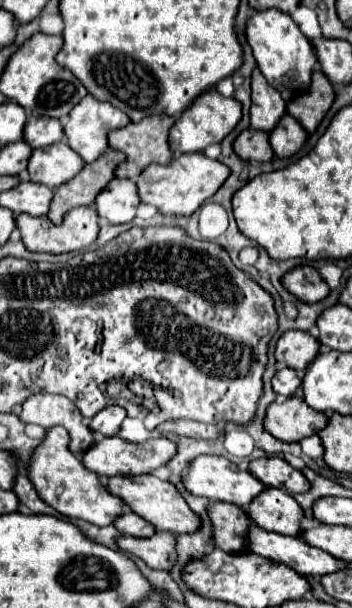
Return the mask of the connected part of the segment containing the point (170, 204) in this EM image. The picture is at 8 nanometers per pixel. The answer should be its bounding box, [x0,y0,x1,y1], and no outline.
[137,153,229,215]

